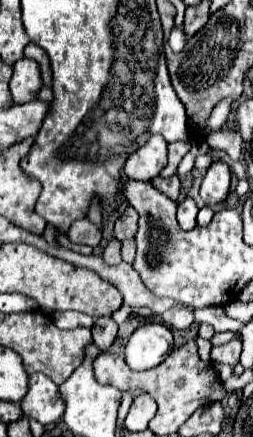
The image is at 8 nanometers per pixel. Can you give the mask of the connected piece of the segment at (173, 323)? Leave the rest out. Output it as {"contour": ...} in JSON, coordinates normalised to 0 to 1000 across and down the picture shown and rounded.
{"contour":[[[688,700],[688,705],[656,709],[640,719],[640,728],[648,728],[648,741],[680,755],[735,755],[767,737],[767,714],[751,705]]]}

